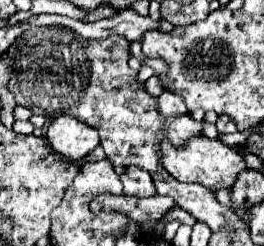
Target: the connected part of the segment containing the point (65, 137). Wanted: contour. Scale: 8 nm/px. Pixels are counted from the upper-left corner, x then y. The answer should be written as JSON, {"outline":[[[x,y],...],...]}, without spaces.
{"outline":[[[67,115],[53,119],[45,137],[49,147],[69,161],[87,157],[99,145],[99,135],[95,129]]]}

